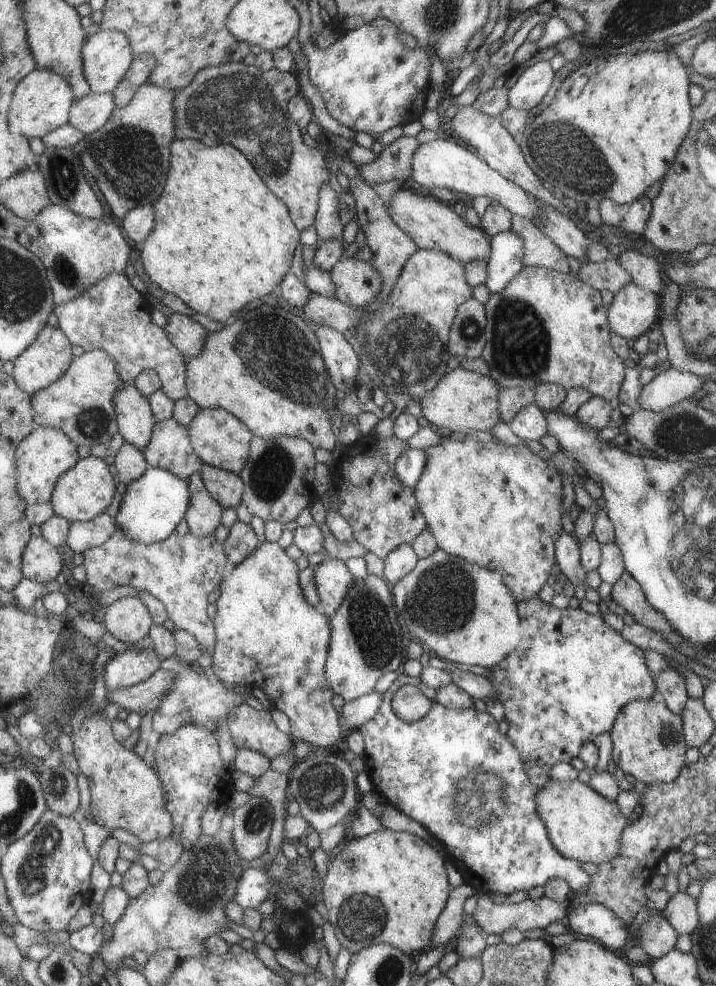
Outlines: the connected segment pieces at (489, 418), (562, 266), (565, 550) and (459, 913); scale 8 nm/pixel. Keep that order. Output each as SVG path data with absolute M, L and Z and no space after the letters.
M462 366L450 370L434 389L427 392L421 402L422 416L432 424L452 432L462 432L468 436L471 430L492 431L502 420L498 408L498 384L489 376L468 371Z
M512 214L511 230L524 242L524 266L546 267L568 273L568 255L528 218Z
M560 530L556 536L556 564L560 567L564 576L572 583L572 586L580 586L587 572L584 572L580 562L581 543L578 544L570 532Z
M462 883L452 890L448 904L445 904L444 910L440 913L436 922L436 928L432 932L434 944L447 944L451 938L457 937L464 920L464 911L462 906L468 900L468 896L475 893L475 888L468 883Z

